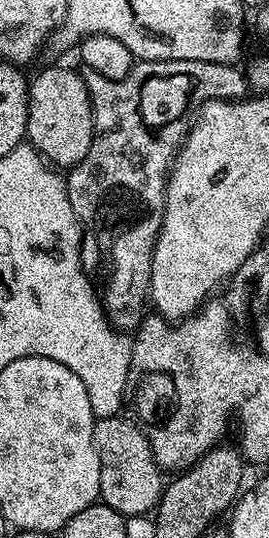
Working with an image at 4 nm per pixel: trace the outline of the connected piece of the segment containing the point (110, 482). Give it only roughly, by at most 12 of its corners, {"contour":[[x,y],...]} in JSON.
{"contour":[[125,416],[96,419],[100,501],[145,516],[163,470]]}

